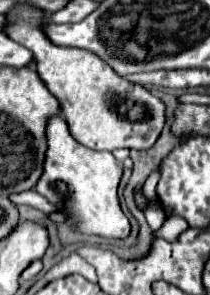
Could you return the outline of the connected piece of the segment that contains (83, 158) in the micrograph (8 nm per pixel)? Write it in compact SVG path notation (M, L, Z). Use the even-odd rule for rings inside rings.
M57 116L47 122L47 160L45 172L37 182L35 190L45 196L51 204L57 202L59 212L67 218L67 224L79 234L95 234L103 238L123 240L131 234L131 224L119 204L119 182L123 168L111 152L97 152L81 146L73 134L69 134L67 122Z

